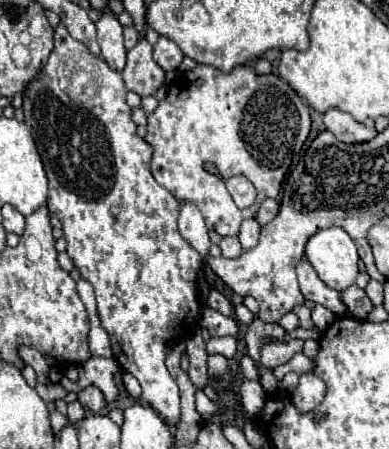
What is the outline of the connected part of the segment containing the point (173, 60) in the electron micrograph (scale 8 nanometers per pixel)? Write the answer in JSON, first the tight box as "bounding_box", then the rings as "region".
{"bounding_box":[154,36,184,72],"region":[[[160,36],[158,42],[154,44],[154,60],[160,64],[162,70],[166,70],[166,72],[176,70],[180,66],[182,58],[184,58],[184,54],[180,52],[178,44],[172,42],[170,38]]]}

